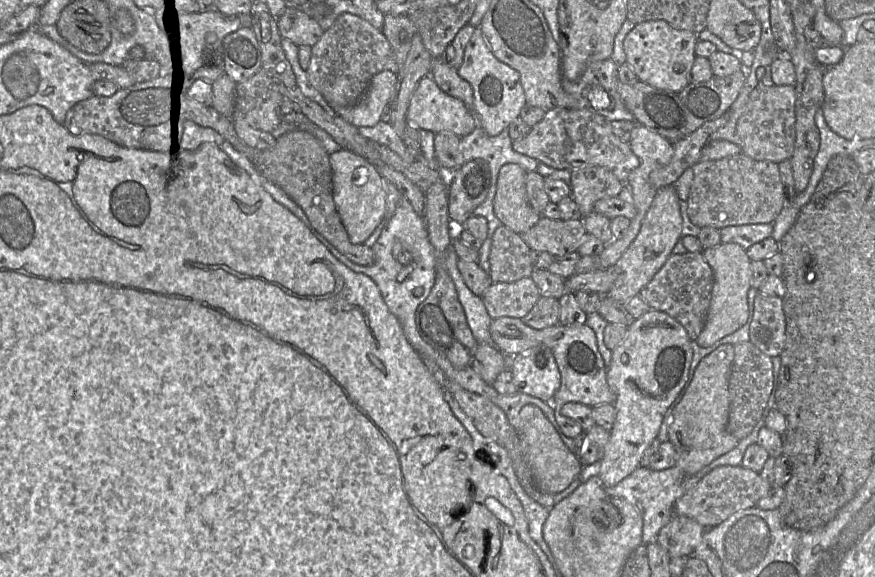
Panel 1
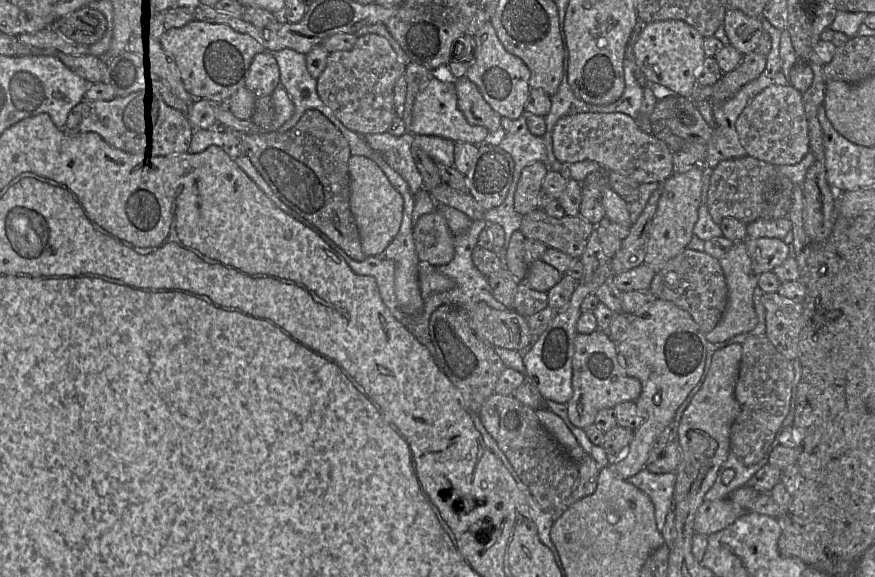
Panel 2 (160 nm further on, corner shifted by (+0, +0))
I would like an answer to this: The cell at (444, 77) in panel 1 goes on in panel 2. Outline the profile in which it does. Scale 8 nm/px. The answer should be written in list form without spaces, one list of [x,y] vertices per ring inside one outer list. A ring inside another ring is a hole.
[[[466,76],[454,79],[457,104],[460,111],[471,125],[483,126],[489,132],[489,142],[497,145],[503,138],[502,117],[485,101],[478,87]]]

